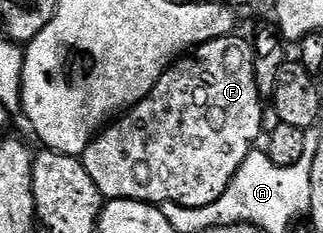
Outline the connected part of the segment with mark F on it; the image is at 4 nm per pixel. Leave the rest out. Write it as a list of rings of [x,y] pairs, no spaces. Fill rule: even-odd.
[[[240,35],[224,36],[218,40],[209,40],[202,44],[192,54],[178,59],[166,70],[163,78],[155,82],[151,94],[143,98],[134,108],[128,109],[127,114],[122,115],[116,122],[110,123],[88,146],[83,154],[83,163],[87,174],[91,174],[91,182],[109,200],[142,200],[145,204],[182,204],[188,208],[202,208],[208,204],[216,204],[221,195],[229,189],[229,183],[235,178],[239,166],[247,158],[247,154],[254,151],[257,139],[263,136],[261,130],[261,109],[263,98],[257,93],[257,79],[255,78],[255,66],[253,65],[253,46],[247,39],[240,40]]]

